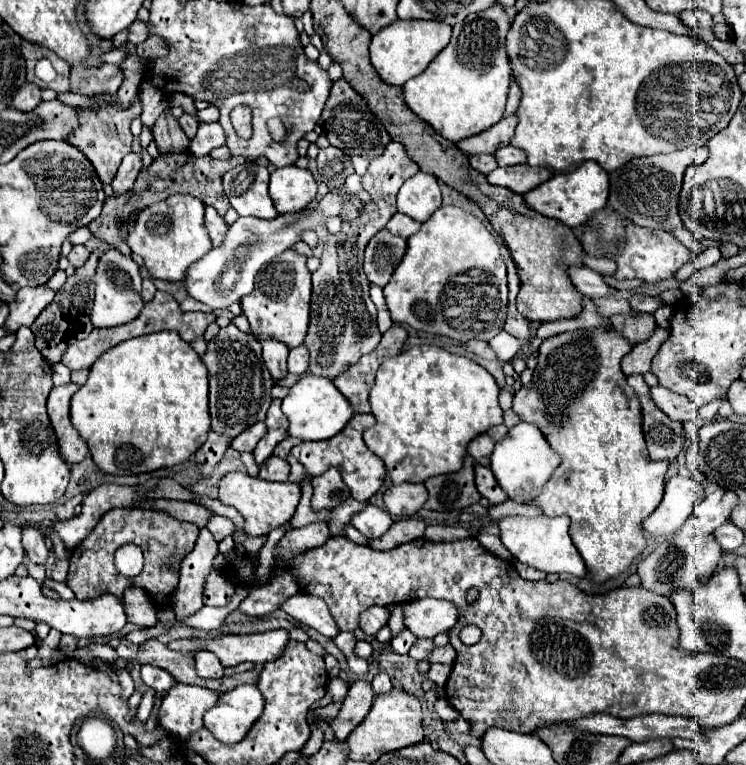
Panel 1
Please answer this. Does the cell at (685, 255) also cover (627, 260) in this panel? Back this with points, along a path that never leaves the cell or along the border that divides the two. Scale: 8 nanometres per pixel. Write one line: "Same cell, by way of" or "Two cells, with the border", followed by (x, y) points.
Same cell, by way of (672, 247), (628, 253)

